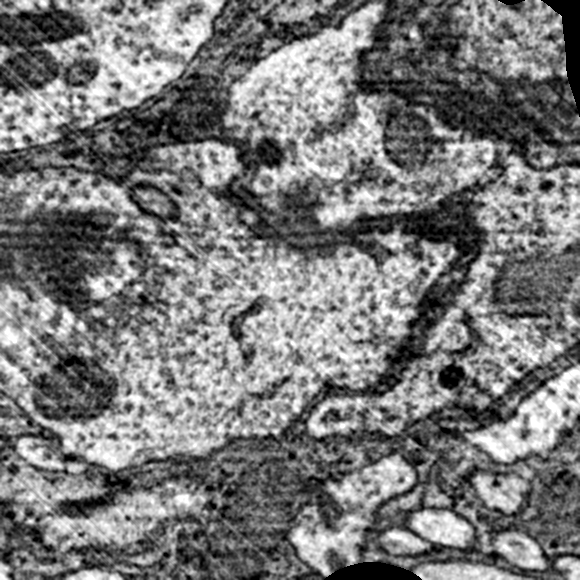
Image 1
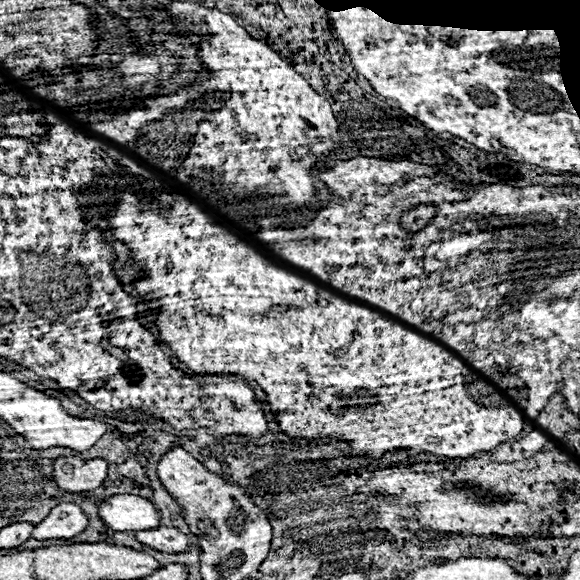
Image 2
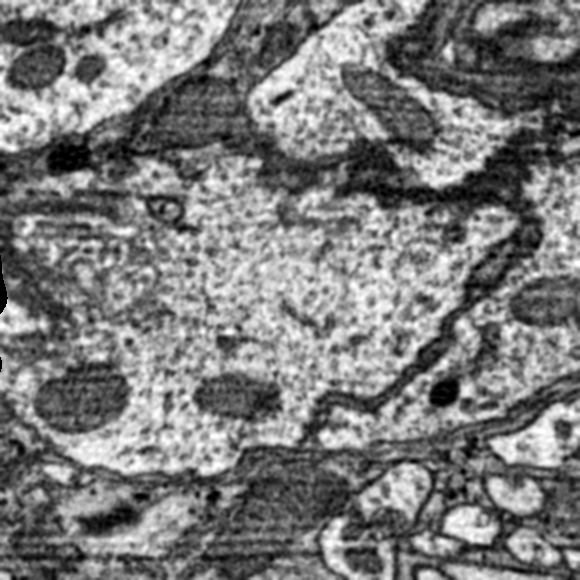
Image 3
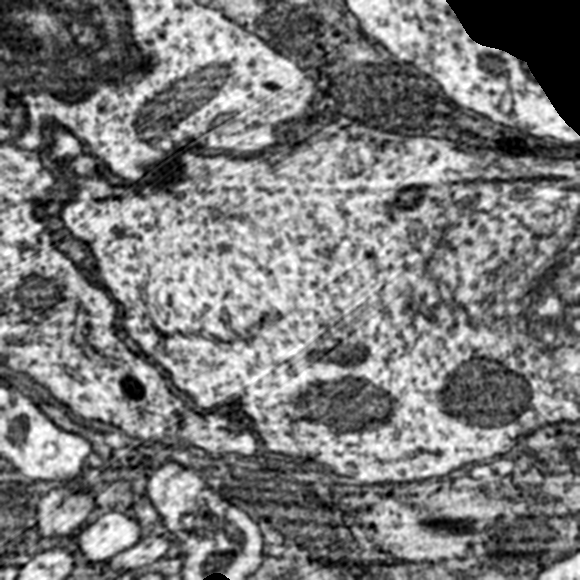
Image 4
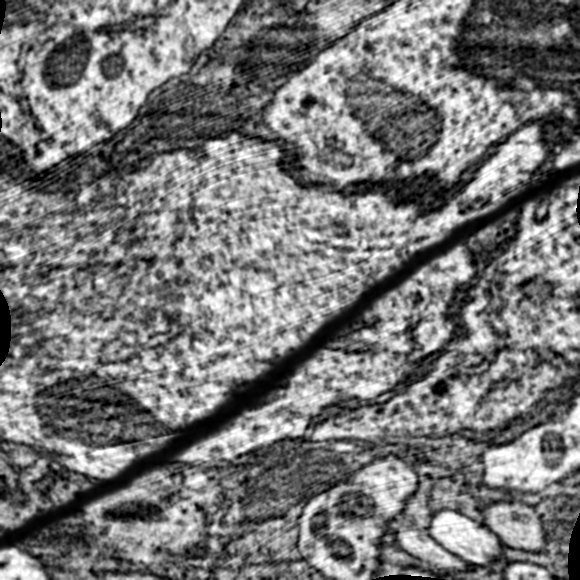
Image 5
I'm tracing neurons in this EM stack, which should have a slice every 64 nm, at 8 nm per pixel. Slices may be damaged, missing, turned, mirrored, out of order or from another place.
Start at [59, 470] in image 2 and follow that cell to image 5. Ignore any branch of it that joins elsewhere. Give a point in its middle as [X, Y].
[514, 524]

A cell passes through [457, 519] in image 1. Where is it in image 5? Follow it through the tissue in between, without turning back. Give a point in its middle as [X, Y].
[461, 536]

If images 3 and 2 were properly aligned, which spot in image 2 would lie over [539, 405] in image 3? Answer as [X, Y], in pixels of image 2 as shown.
[48, 398]

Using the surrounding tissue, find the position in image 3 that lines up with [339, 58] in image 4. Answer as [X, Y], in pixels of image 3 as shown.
[237, 73]

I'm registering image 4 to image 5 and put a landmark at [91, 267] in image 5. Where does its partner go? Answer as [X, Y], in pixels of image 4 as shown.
[499, 226]

